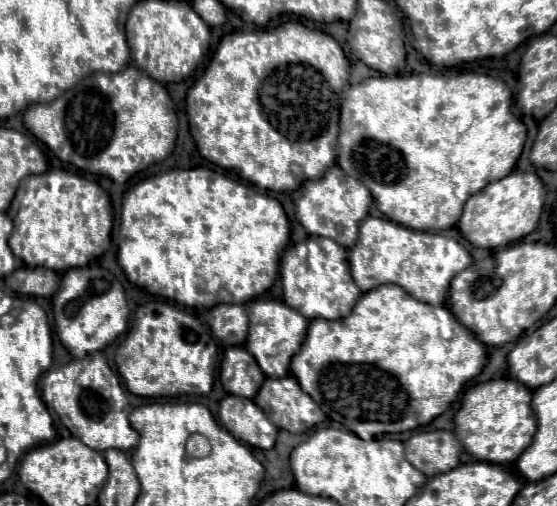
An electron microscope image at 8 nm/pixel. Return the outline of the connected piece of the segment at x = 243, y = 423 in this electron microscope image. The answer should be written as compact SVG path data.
M226 396L220 402L220 422L222 426L238 440L268 450L276 442L278 428L270 424L270 420L264 416L264 412L246 398L240 396Z

